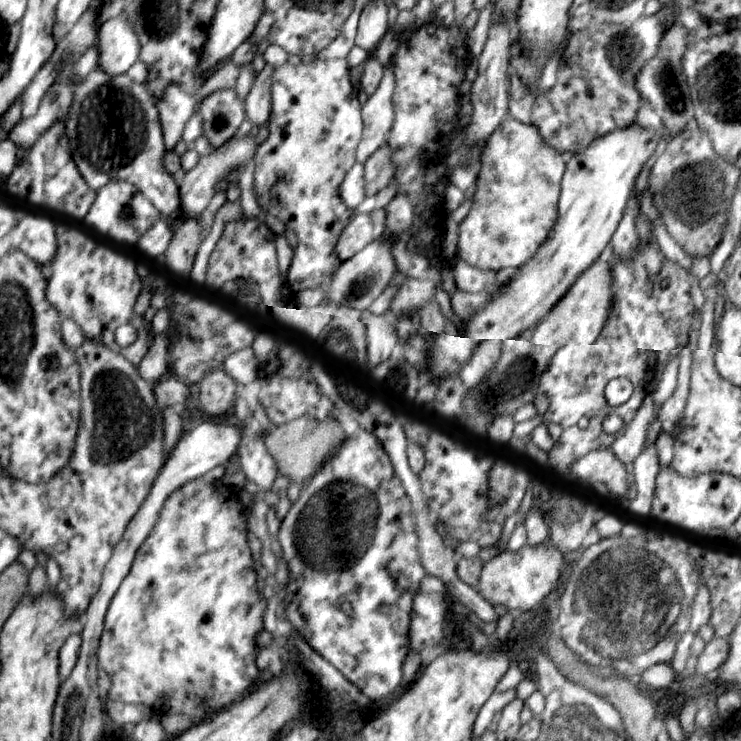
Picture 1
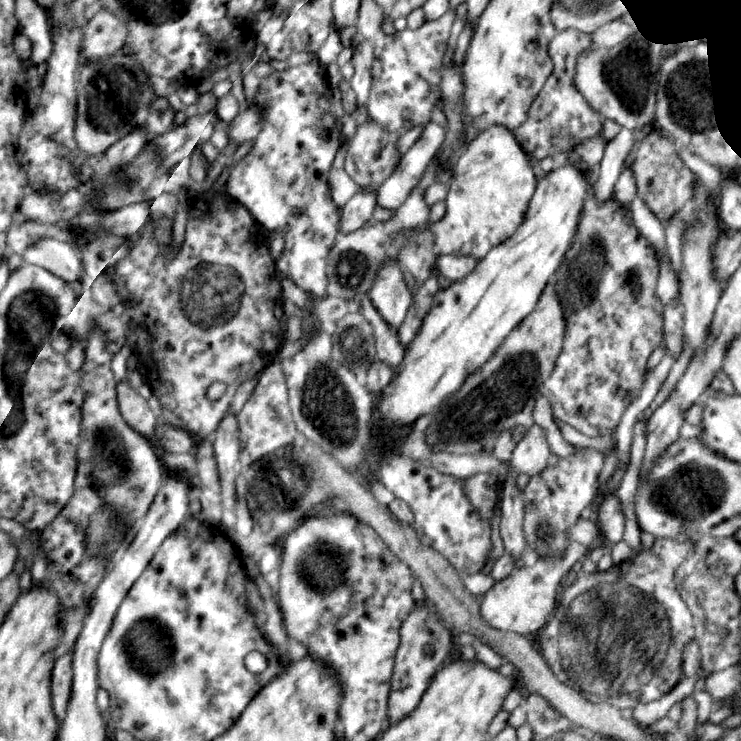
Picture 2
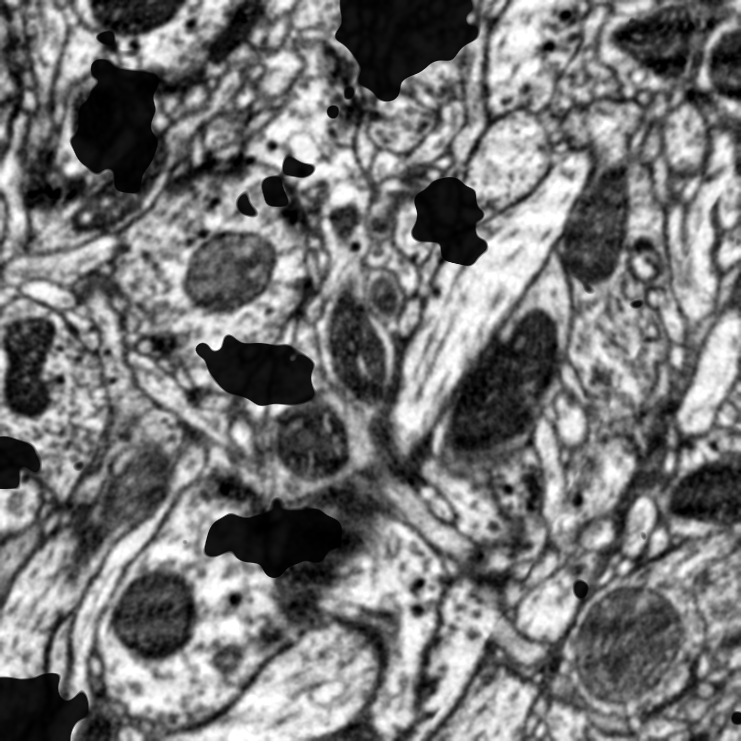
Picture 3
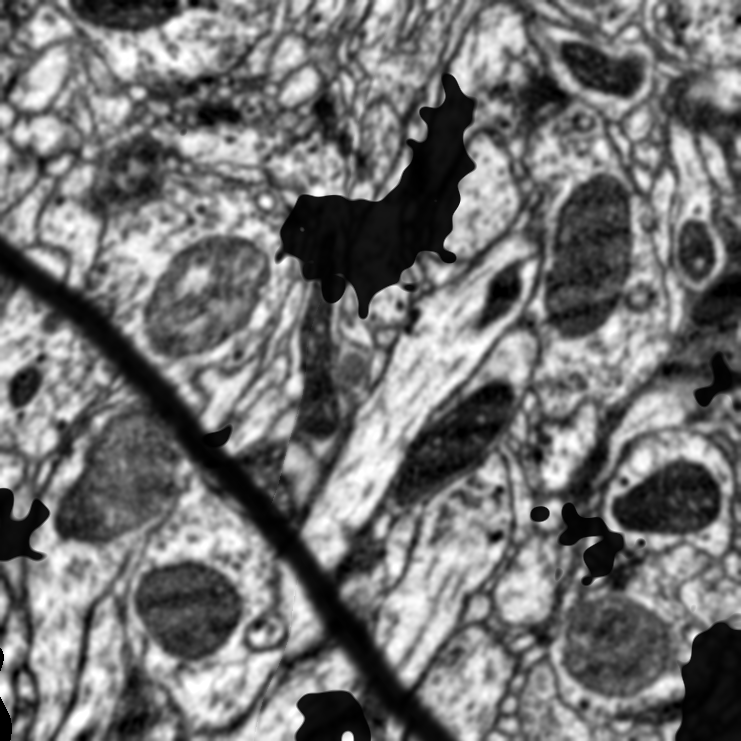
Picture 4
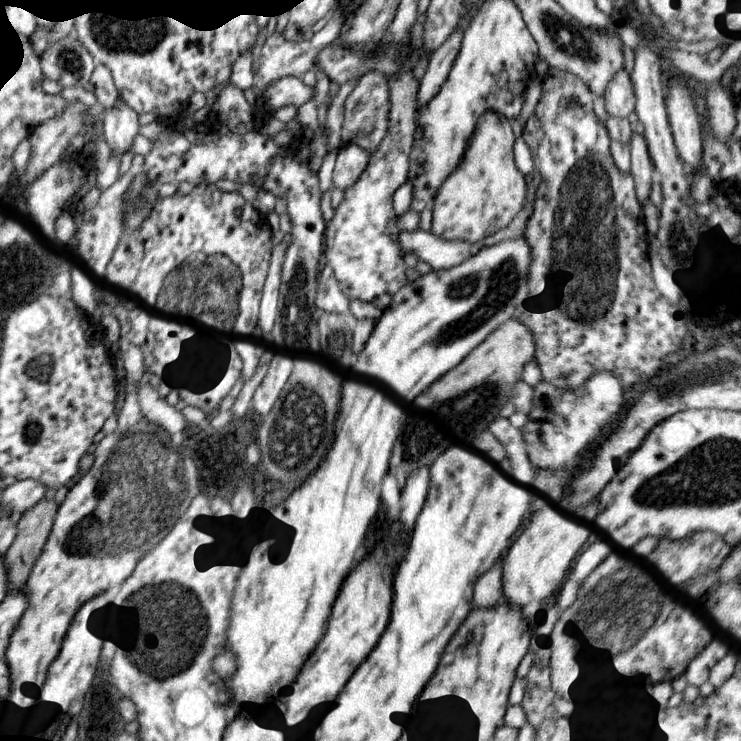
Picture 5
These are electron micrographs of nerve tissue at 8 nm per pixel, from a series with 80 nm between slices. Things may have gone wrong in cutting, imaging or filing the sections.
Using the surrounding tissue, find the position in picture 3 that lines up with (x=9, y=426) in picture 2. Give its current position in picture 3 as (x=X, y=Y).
(x=34, y=399)

